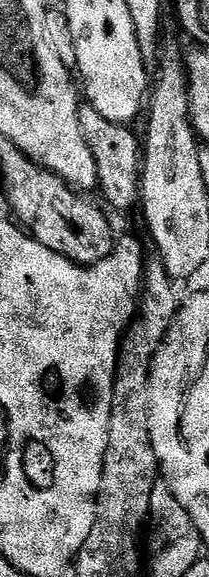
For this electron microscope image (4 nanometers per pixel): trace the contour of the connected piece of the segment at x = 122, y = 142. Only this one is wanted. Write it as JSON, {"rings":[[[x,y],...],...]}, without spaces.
{"rings":[[[88,106],[82,107],[79,122],[83,126],[83,136],[87,138],[87,144],[91,146],[91,154],[95,158],[97,188],[105,194],[106,202],[117,212],[129,212],[132,208],[136,209],[141,198],[141,165],[143,163],[143,144],[138,133],[136,136],[130,125],[111,122],[107,118],[103,118],[103,114],[99,114],[99,110]]]}

